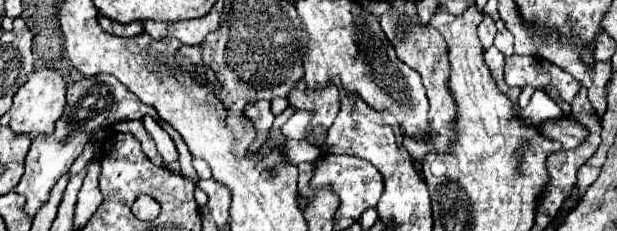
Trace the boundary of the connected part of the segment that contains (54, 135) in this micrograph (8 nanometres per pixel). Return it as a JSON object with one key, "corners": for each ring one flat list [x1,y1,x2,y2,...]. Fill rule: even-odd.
{"corners":[[94,75,84,77,72,87,68,87,68,105,60,121,56,121,54,131,48,137,34,137,32,147,26,155,26,173,22,175,20,183,16,185,16,193,26,197,26,213,34,215,44,201,48,201,48,193,56,181,68,173,74,159,82,153,84,145,90,141,92,133,96,133,102,127,110,127,116,121,122,119,142,119,144,115,150,115,158,119,156,109,144,105,128,87,124,87,116,77,112,75]]}

